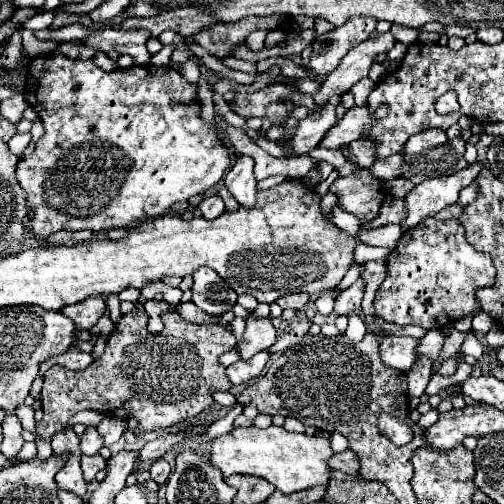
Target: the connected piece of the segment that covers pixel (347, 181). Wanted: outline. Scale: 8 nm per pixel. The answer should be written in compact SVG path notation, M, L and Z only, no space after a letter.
M366 168L334 180L330 192L338 196L338 202L346 212L354 214L364 224L372 222L380 214L380 206L386 198L386 192L380 190L380 180Z

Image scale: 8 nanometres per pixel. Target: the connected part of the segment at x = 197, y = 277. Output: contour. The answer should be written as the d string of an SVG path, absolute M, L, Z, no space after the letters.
M198 268L194 272L192 298L200 310L212 316L222 316L222 312L234 308L238 294L212 268Z

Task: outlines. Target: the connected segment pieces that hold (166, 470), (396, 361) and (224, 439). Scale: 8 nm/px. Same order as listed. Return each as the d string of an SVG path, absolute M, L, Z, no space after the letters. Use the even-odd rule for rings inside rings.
M160 458L160 460L150 468L150 476L152 476L152 480L154 480L158 486L164 486L166 480L168 480L168 476L170 476L170 464Z
M388 336L380 340L380 356L390 368L408 372L416 360L416 338L410 336Z
M256 426L248 428L234 428L232 432L214 438L210 448L210 464L220 468L222 476L232 474L248 474L260 476L276 486L280 492L298 492L312 486L328 484L330 472L326 460L334 452L330 450L330 440L324 436L306 436L306 434L292 434L280 426L270 426L260 430Z

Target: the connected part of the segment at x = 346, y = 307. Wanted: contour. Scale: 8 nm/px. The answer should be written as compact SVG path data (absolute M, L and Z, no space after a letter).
M356 280L350 288L346 288L344 292L340 292L340 296L336 298L336 306L334 312L338 312L340 316L350 316L356 310L360 310L360 302L364 296L364 280Z

